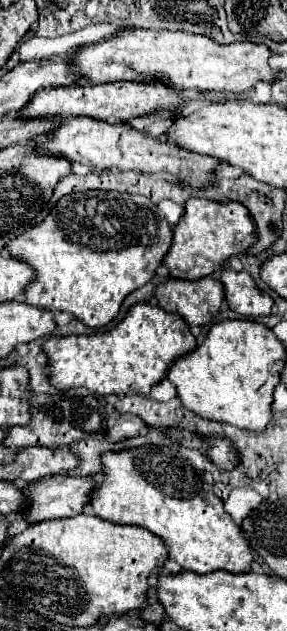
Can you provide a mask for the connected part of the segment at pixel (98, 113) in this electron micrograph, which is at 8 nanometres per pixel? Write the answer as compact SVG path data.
M111 82L111 84L71 84L71 88L43 88L31 98L31 104L19 112L21 120L31 118L69 118L69 116L89 116L95 120L131 120L137 116L145 116L157 108L171 108L183 102L173 90L165 84L141 84L141 82Z

